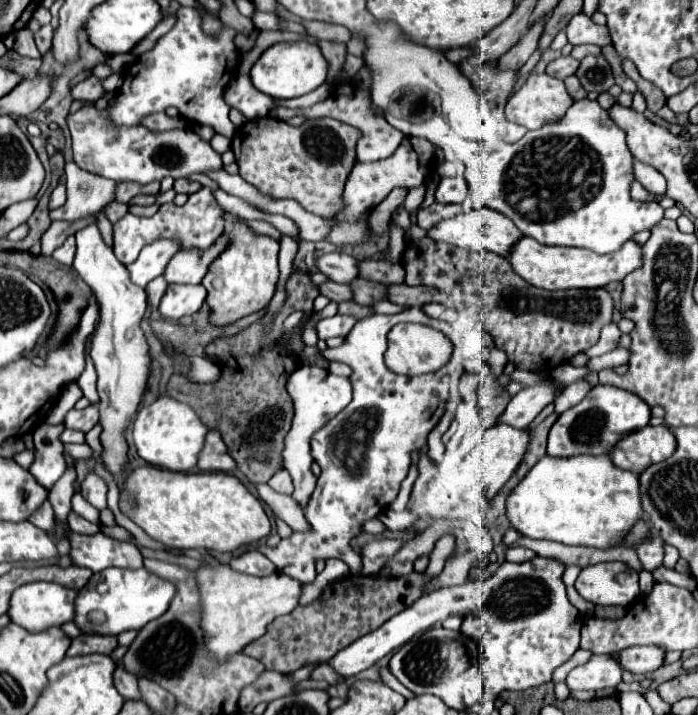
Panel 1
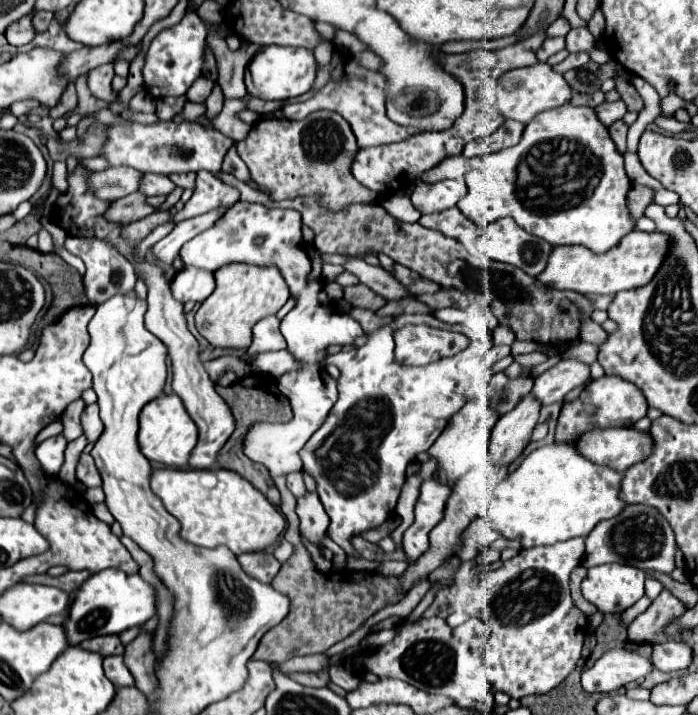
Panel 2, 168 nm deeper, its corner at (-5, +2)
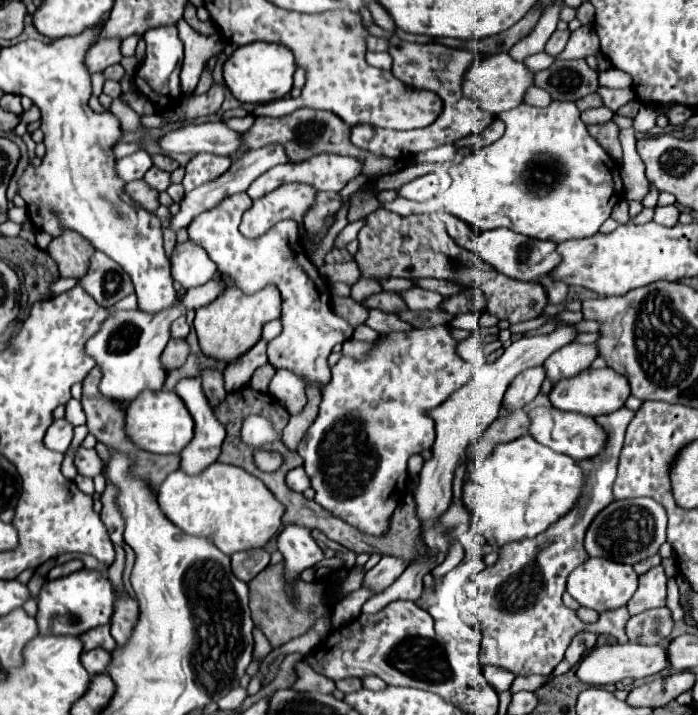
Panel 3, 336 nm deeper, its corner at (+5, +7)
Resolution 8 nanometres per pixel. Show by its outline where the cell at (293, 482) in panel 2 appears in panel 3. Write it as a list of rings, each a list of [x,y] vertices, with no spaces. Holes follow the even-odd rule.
[[[294,468],[288,472],[286,476],[286,484],[294,490],[294,492],[304,492],[306,488],[310,488],[310,478],[306,476],[304,468]]]

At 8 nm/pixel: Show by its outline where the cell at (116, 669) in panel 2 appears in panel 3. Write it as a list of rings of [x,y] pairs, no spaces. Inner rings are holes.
[[[94,648],[90,652],[82,652],[80,662],[86,668],[86,672],[90,672],[90,676],[94,676],[94,674],[106,672],[106,666],[110,662],[110,652],[106,652],[104,648]]]

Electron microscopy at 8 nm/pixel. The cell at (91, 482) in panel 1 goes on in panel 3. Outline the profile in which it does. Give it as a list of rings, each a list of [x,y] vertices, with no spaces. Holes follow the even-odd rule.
[[[78,448],[74,452],[74,466],[78,470],[78,474],[82,476],[88,476],[88,478],[94,478],[102,472],[102,460],[98,460],[98,454],[94,450],[86,450],[86,448]]]

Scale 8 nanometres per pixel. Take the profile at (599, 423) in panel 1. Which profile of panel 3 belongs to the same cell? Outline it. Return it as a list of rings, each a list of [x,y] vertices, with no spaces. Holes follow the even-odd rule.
[[[588,368],[574,378],[564,378],[560,382],[556,382],[550,392],[550,402],[558,410],[578,412],[578,414],[586,414],[586,416],[594,418],[594,416],[610,414],[610,412],[622,408],[628,396],[630,396],[628,380],[622,378],[618,372],[614,372],[612,368],[600,368],[600,370]]]

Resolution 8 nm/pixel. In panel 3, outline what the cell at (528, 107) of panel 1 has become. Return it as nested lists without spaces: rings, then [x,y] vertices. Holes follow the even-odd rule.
[[[492,54],[492,56],[482,56],[478,58],[466,72],[462,90],[468,98],[472,98],[482,110],[498,116],[500,112],[506,112],[518,104],[522,104],[522,94],[526,88],[534,84],[534,76],[528,72],[528,68],[522,62],[512,60],[508,54]]]

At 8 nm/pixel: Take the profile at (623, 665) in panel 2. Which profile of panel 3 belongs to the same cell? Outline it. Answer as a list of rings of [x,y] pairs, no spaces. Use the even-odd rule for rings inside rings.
[[[626,642],[626,644],[614,644],[614,646],[600,646],[594,648],[578,666],[578,678],[582,682],[588,684],[616,684],[624,678],[646,678],[652,674],[662,672],[664,668],[670,668],[670,660],[668,660],[668,650],[662,644],[634,644],[634,642]]]

